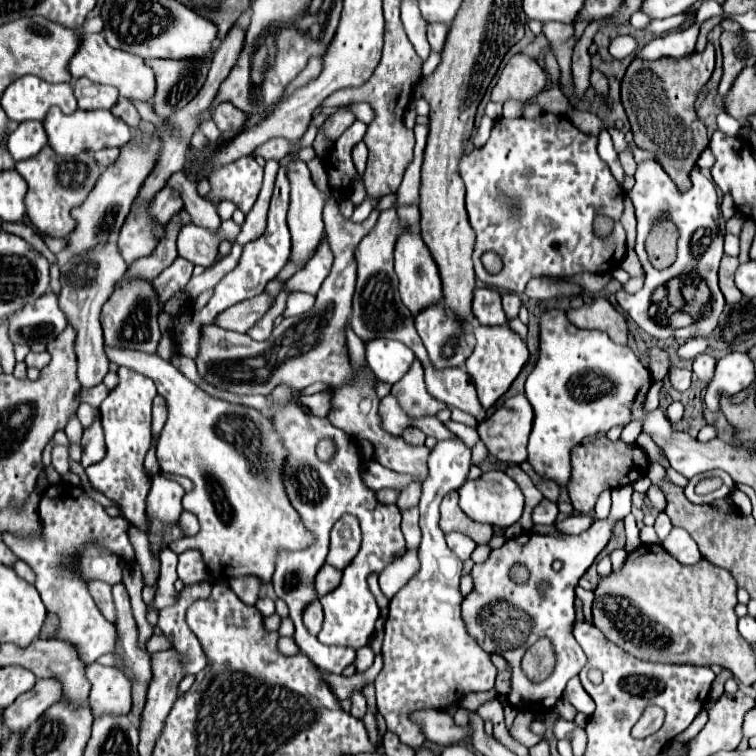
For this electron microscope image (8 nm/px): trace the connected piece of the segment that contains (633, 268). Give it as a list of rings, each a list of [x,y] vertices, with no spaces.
[[[627,251],[627,255],[625,255],[625,259],[623,259],[621,267],[623,267],[631,277],[635,277],[635,275],[641,275],[641,273],[643,273],[643,267],[641,267],[641,263],[639,263],[639,259],[637,259],[637,253],[635,253],[635,251]]]

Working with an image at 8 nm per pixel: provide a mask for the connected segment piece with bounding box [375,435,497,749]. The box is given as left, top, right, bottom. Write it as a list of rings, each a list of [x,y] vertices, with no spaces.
[[[461,437],[439,441],[429,455],[429,477],[423,481],[423,495],[419,501],[423,541],[419,545],[419,571],[407,585],[391,599],[389,617],[385,621],[383,641],[383,669],[375,679],[377,709],[387,721],[387,729],[399,735],[409,747],[417,749],[425,737],[421,729],[409,721],[409,713],[417,709],[447,709],[459,703],[465,693],[489,691],[495,685],[497,669],[489,653],[485,653],[473,637],[469,637],[461,619],[459,579],[463,563],[449,551],[443,531],[439,527],[439,503],[443,495],[459,489],[471,467],[471,449]]]

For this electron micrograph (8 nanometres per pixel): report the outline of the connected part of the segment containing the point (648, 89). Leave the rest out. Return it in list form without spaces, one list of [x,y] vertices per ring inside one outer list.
[[[707,43],[705,51],[681,59],[633,59],[621,81],[621,101],[631,123],[635,145],[655,155],[657,163],[661,163],[681,193],[691,187],[689,173],[709,145],[707,127],[695,113],[695,99],[699,89],[709,81],[713,67],[715,47]]]

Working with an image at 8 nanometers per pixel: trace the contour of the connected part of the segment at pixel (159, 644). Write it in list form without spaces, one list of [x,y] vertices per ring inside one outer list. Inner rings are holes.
[[[153,635],[147,641],[149,653],[157,653],[157,651],[165,651],[165,649],[169,649],[169,639],[165,639],[165,635]]]

